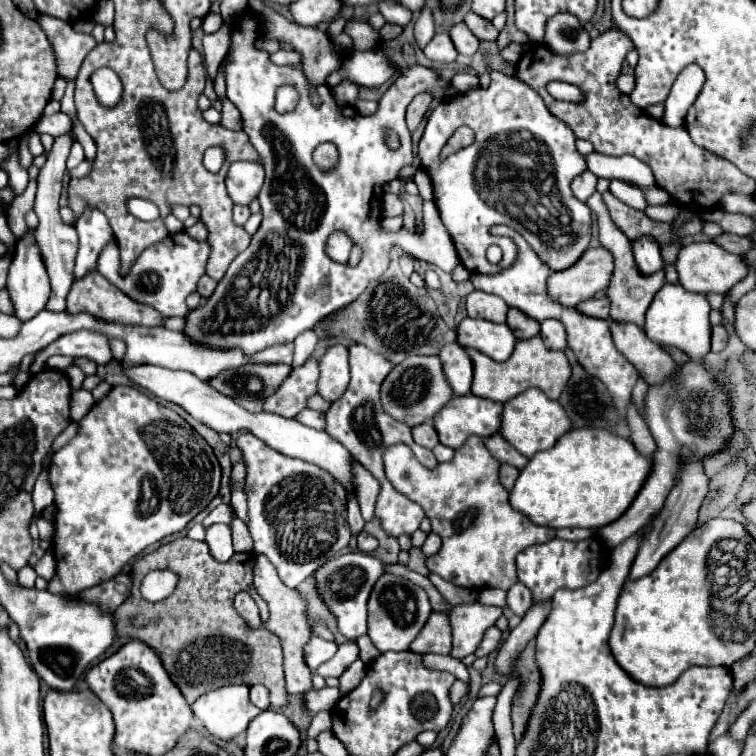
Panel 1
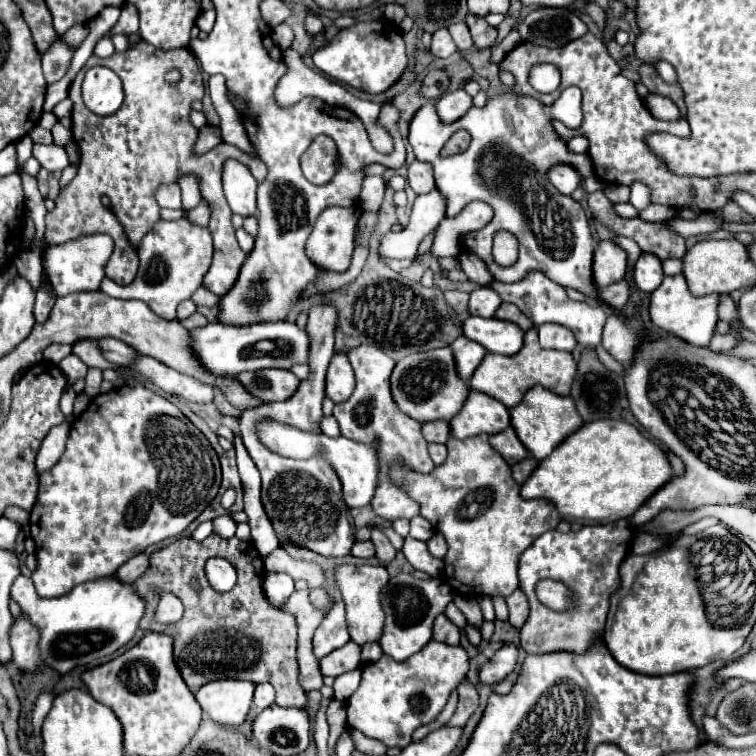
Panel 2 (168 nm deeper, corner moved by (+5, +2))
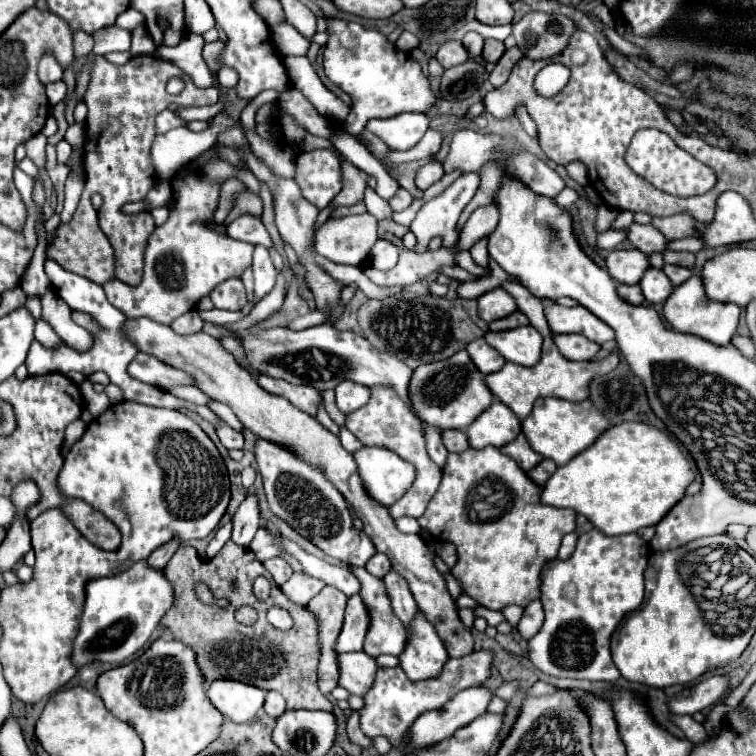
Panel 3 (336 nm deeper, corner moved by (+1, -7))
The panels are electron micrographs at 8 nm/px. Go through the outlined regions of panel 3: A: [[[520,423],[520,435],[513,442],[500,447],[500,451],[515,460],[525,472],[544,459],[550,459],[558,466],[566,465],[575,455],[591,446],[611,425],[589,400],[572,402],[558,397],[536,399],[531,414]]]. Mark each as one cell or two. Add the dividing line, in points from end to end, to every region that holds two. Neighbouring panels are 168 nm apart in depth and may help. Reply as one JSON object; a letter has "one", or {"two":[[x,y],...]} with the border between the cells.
{"A":{"two":[[522,431],[528,444],[543,459]]}}

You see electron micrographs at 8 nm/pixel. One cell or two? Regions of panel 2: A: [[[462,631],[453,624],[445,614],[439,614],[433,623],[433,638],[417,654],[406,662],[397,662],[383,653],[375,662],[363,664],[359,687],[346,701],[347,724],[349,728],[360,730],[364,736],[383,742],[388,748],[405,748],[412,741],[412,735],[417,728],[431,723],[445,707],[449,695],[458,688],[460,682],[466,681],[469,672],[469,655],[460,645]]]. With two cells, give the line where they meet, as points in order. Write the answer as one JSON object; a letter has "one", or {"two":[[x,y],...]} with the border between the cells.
{"A":{"two":[[432,640],[446,643],[459,645]]}}

